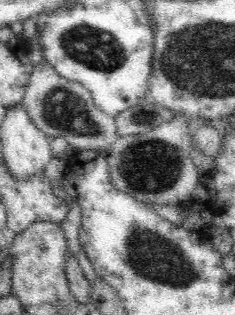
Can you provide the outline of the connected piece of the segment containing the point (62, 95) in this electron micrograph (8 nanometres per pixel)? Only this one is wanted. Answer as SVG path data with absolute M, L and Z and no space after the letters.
M46 60L33 67L22 104L44 135L50 139L64 137L77 151L105 153L119 138L115 119L98 109L91 92L80 83L62 78Z

